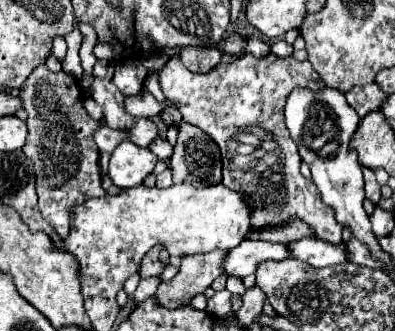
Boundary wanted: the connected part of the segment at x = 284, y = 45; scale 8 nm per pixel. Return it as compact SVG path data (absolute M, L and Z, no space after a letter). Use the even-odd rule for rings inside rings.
M273 41L271 43L271 53L279 55L279 57L289 57L293 54L293 47L287 41Z

